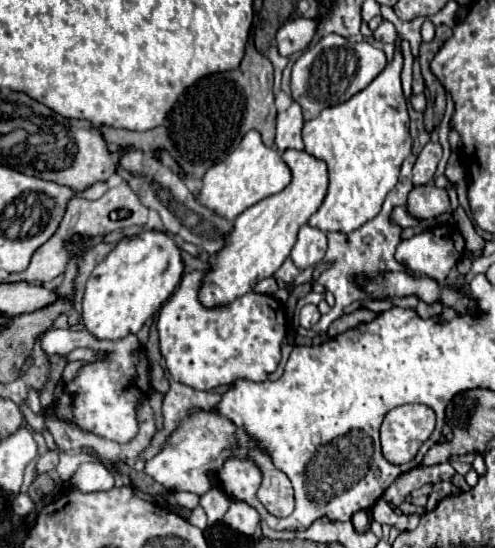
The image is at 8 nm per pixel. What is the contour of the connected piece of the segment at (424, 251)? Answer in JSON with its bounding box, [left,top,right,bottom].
[396,227,464,281]

